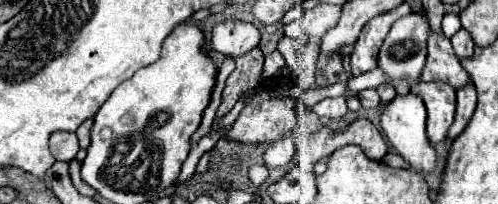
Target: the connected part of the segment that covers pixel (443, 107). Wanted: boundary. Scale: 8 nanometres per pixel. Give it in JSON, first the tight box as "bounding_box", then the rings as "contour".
{"bounding_box":[412,81,456,143],"contour":[[[442,81],[432,83],[418,83],[412,89],[424,99],[424,105],[428,109],[428,121],[426,121],[426,135],[430,143],[444,141],[456,111],[456,91]]]}

